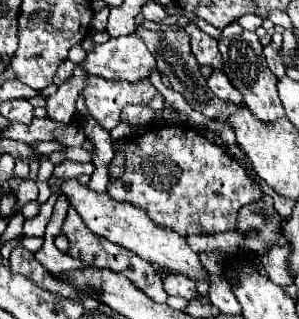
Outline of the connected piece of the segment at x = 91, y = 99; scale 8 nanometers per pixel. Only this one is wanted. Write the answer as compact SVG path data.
M89 76L83 88L85 106L103 130L111 130L119 124L121 110L127 104L149 104L155 94L157 90L149 78L137 82L105 82L105 78Z

